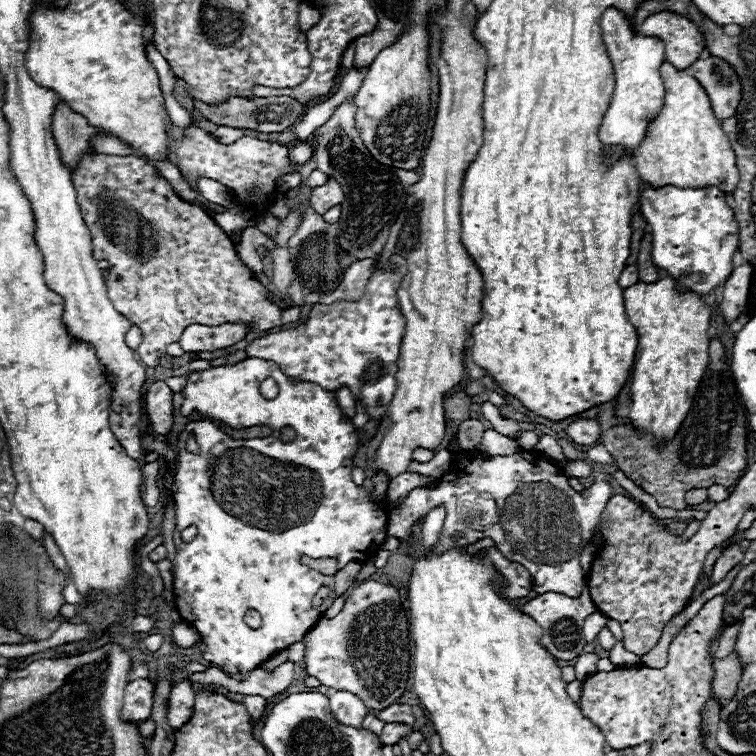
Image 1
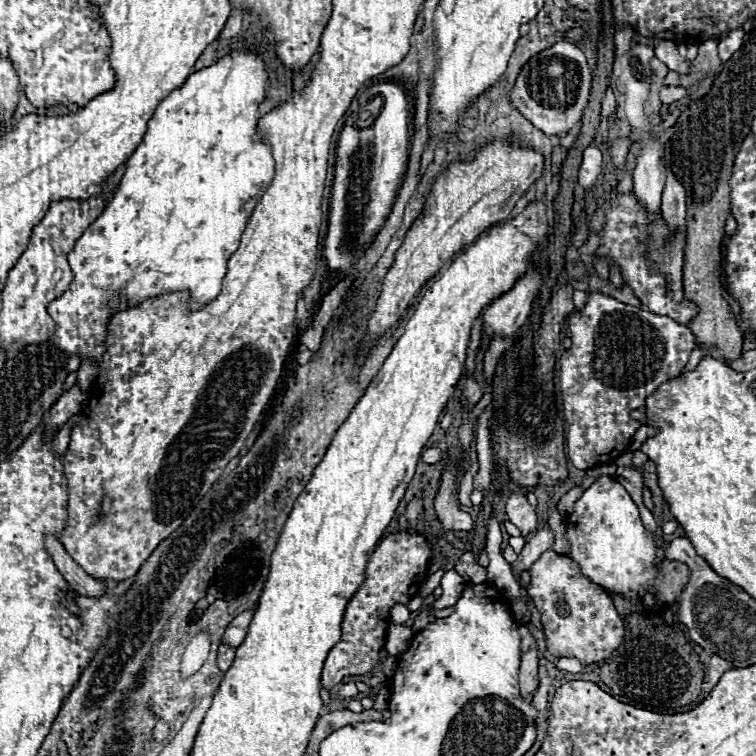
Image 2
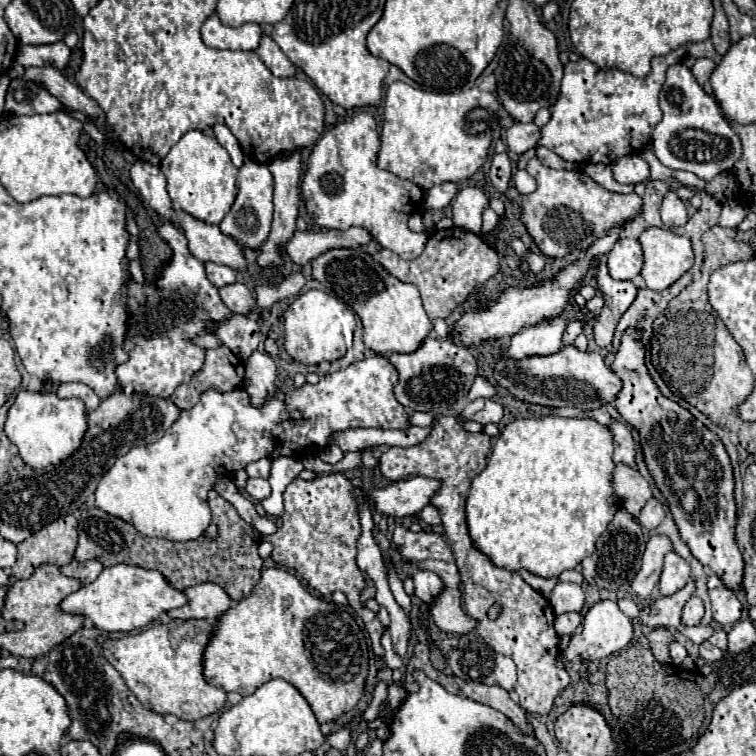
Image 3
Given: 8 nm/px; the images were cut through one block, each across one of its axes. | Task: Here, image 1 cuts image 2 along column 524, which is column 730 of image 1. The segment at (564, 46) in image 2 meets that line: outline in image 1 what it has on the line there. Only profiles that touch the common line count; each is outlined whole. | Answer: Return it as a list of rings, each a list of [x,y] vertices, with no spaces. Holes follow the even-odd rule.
[[[708,56],[706,60],[698,58],[688,70],[706,90],[718,120],[726,120],[736,114],[742,100],[742,82],[734,72],[734,66],[722,58]]]

